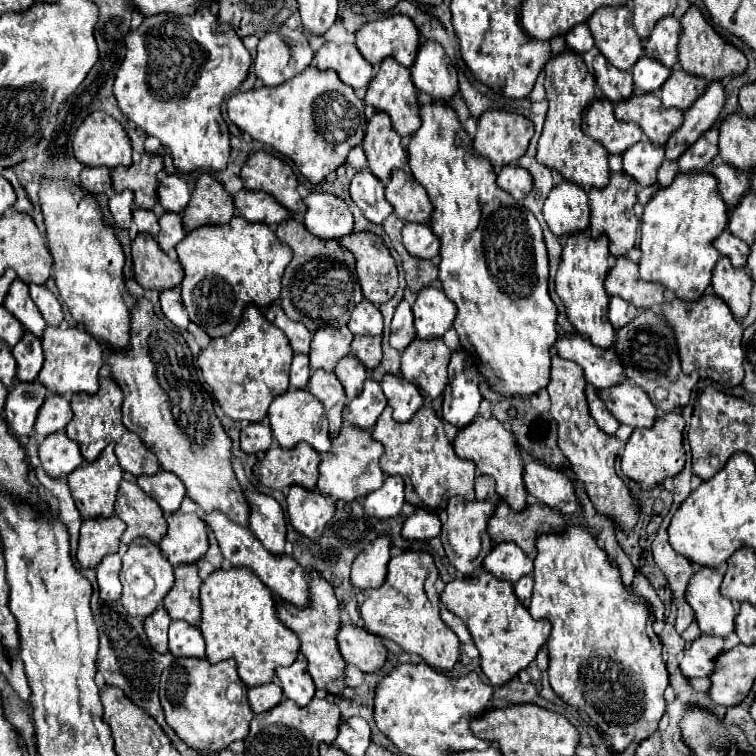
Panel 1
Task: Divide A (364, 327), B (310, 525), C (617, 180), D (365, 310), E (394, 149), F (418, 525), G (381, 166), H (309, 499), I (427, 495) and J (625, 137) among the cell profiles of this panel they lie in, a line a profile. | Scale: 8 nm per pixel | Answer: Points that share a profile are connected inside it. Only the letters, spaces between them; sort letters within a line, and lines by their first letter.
A D
B H
C
E G
F
I
J

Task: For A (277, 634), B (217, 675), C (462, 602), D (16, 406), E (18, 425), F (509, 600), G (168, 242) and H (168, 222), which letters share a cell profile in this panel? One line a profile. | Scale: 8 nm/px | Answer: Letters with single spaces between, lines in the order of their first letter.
A
B
C F
D E
G H

